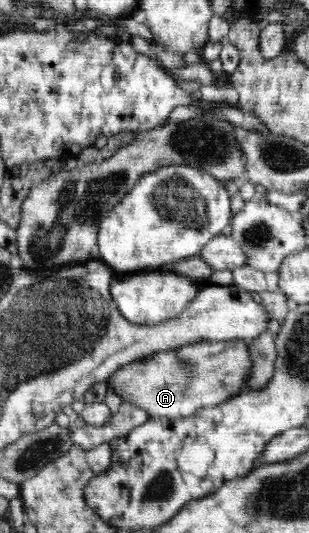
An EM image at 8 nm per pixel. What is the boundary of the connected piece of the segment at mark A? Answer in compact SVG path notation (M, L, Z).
M235 339L218 343L186 344L174 350L166 350L150 354L146 358L124 364L116 370L106 382L115 386L115 392L126 401L148 413L148 418L181 419L194 414L204 407L213 407L240 394L246 389L245 382L249 372L253 371L252 354L249 354L247 340Z

